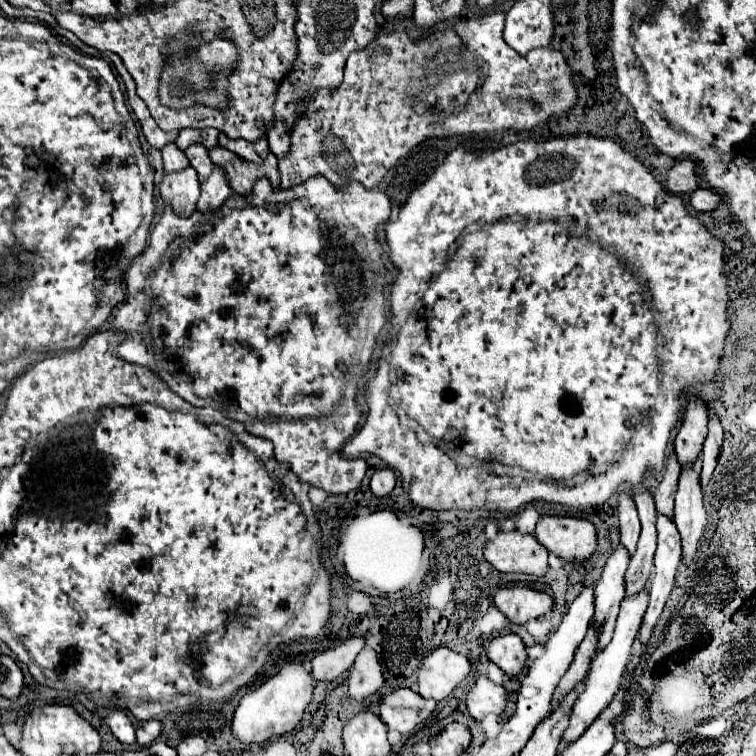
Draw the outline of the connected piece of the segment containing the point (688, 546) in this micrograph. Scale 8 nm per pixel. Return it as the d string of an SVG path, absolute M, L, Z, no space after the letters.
M698 464L686 468L680 476L676 508L674 508L674 524L682 538L682 564L690 566L698 540L706 528L706 510L702 504L702 488L700 488L700 468Z

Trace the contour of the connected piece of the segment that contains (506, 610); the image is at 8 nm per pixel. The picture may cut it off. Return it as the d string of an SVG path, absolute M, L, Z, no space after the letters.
M510 586L496 592L494 604L512 624L526 624L534 618L544 616L552 608L552 598L530 588Z

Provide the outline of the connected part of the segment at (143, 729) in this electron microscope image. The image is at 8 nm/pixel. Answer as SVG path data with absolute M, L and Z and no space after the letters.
M148 720L138 724L136 728L136 740L140 746L150 746L160 734L160 722L158 720Z

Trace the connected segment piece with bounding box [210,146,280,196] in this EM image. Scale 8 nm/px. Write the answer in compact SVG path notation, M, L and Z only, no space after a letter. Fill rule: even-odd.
M216 146L214 152L210 152L210 160L224 170L230 188L240 196L252 194L252 186L260 178L268 178L270 186L274 190L280 186L278 158L274 158L272 154L268 154L264 164L242 164L242 160L238 160L238 156L234 156L232 152L226 152L224 148Z

